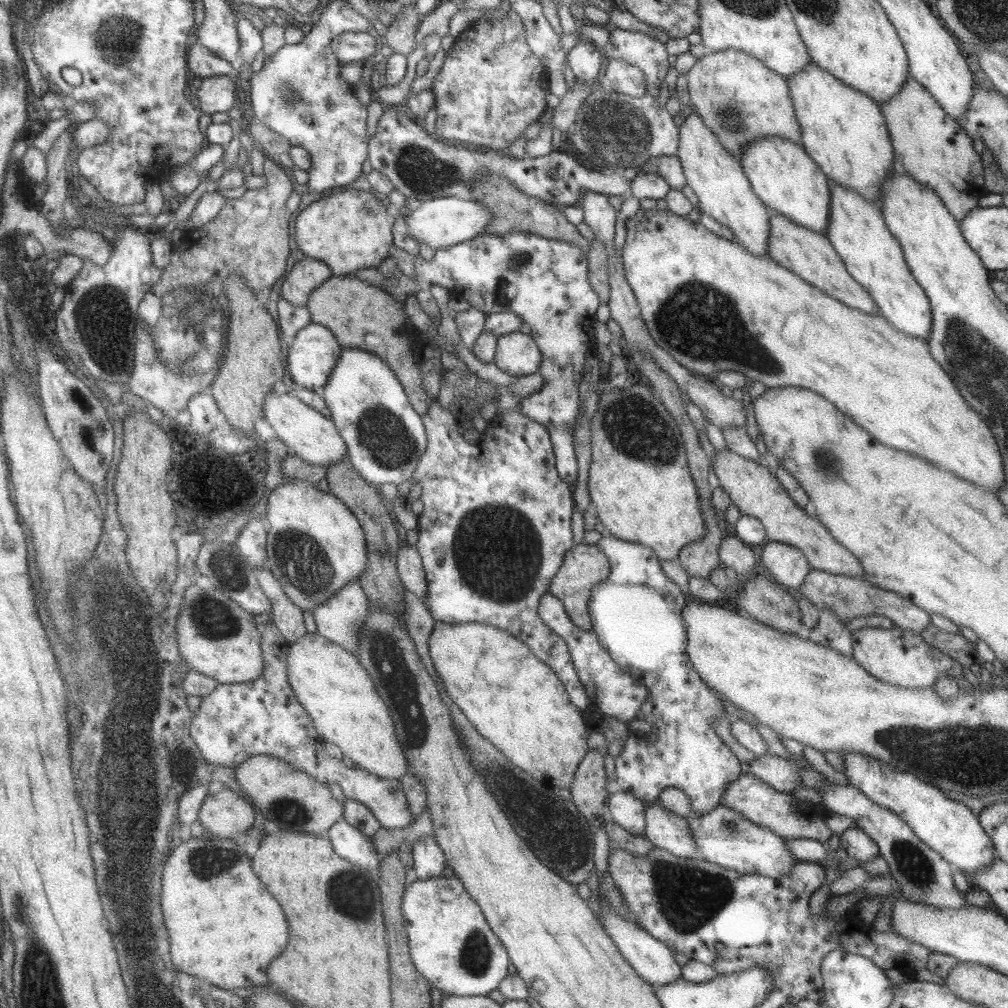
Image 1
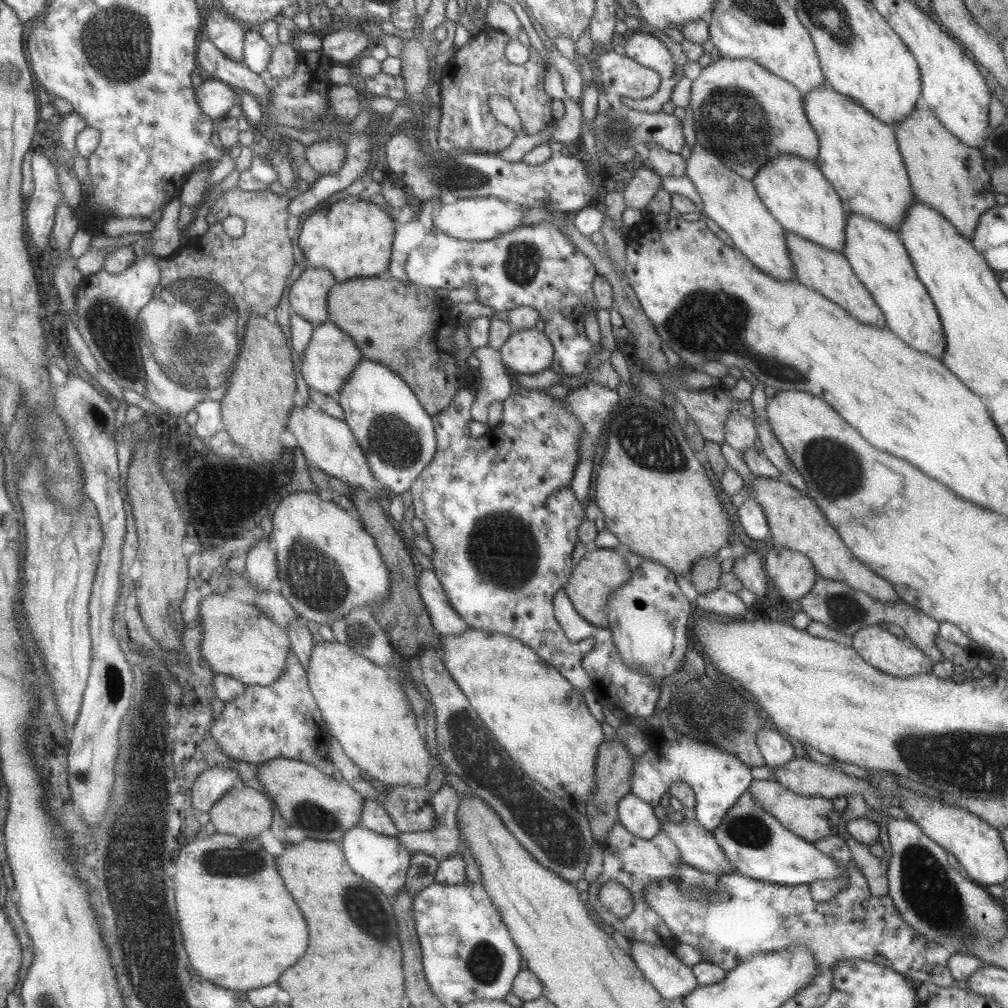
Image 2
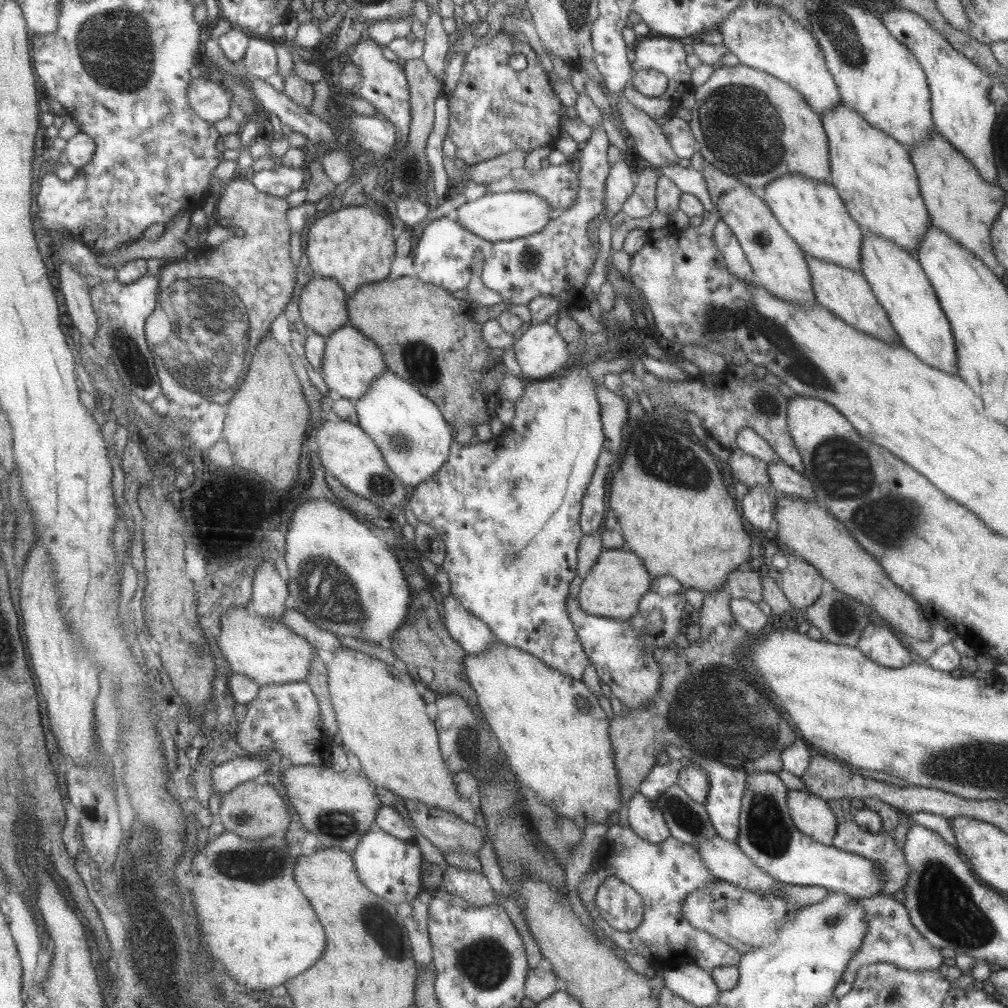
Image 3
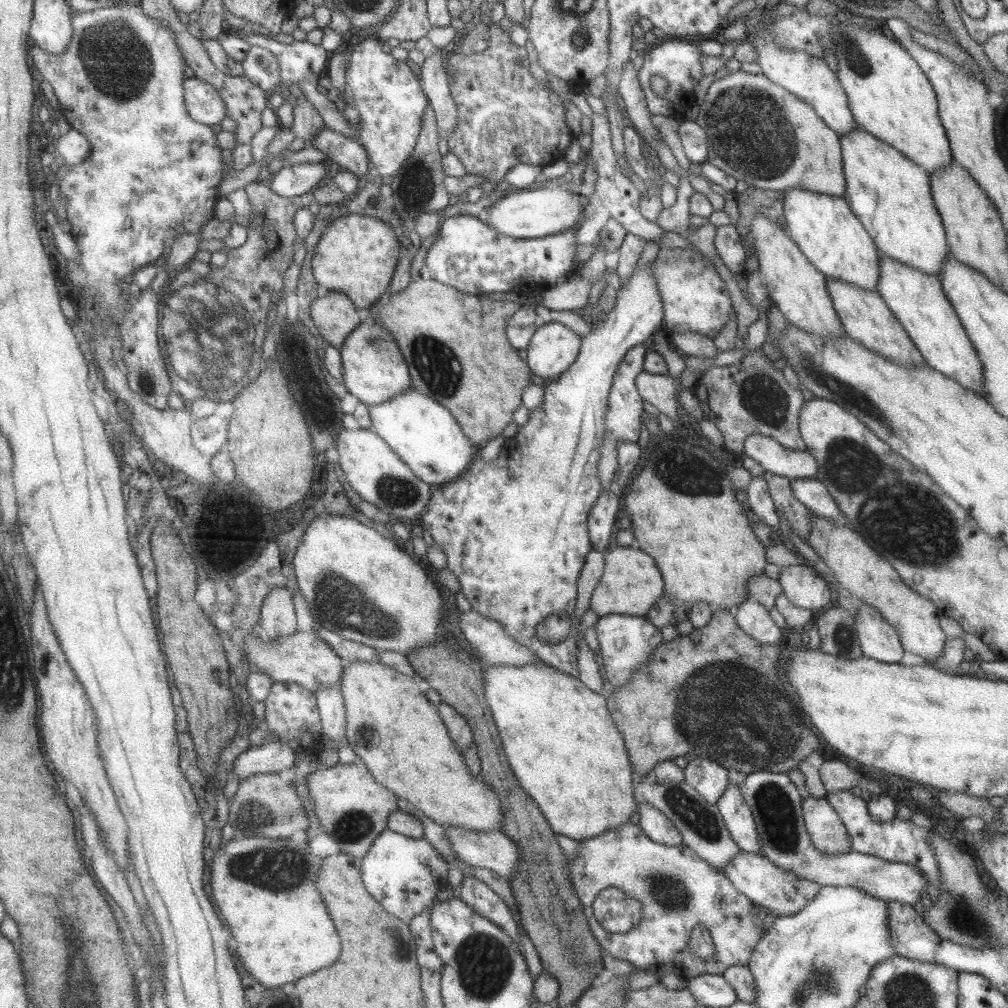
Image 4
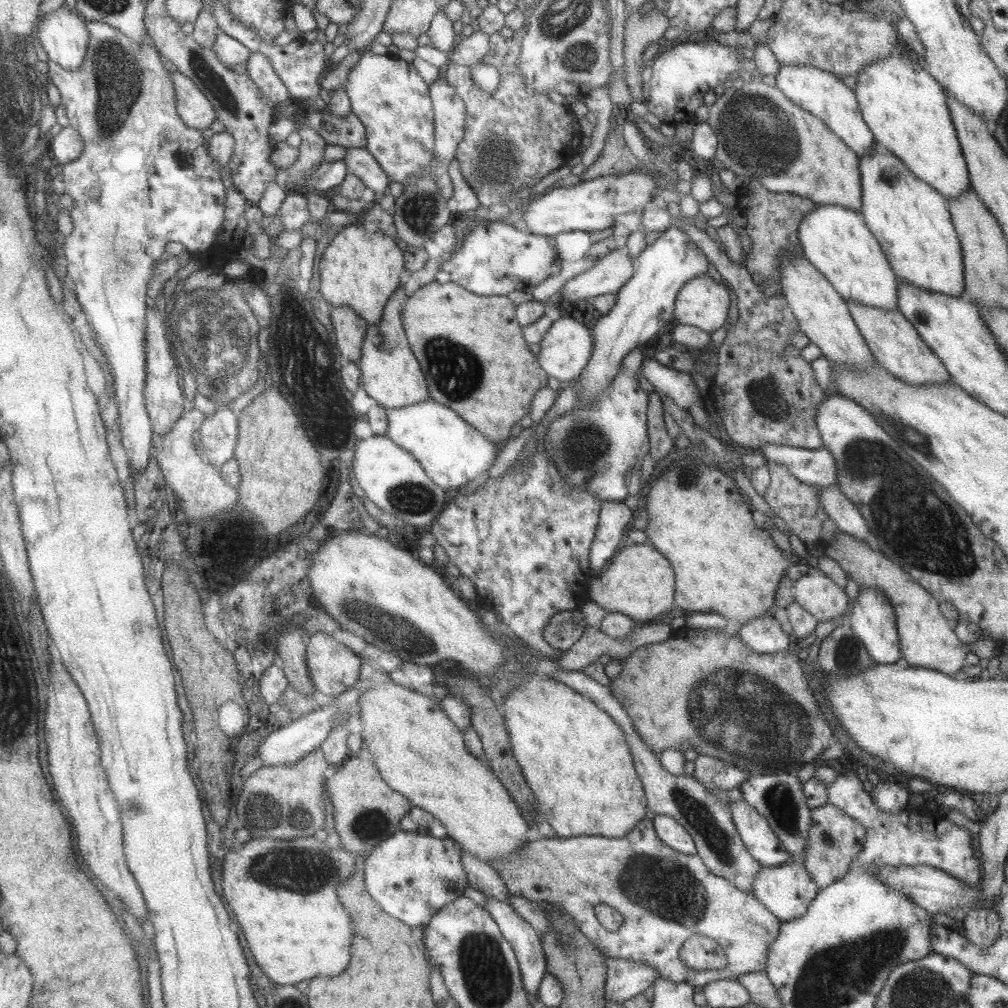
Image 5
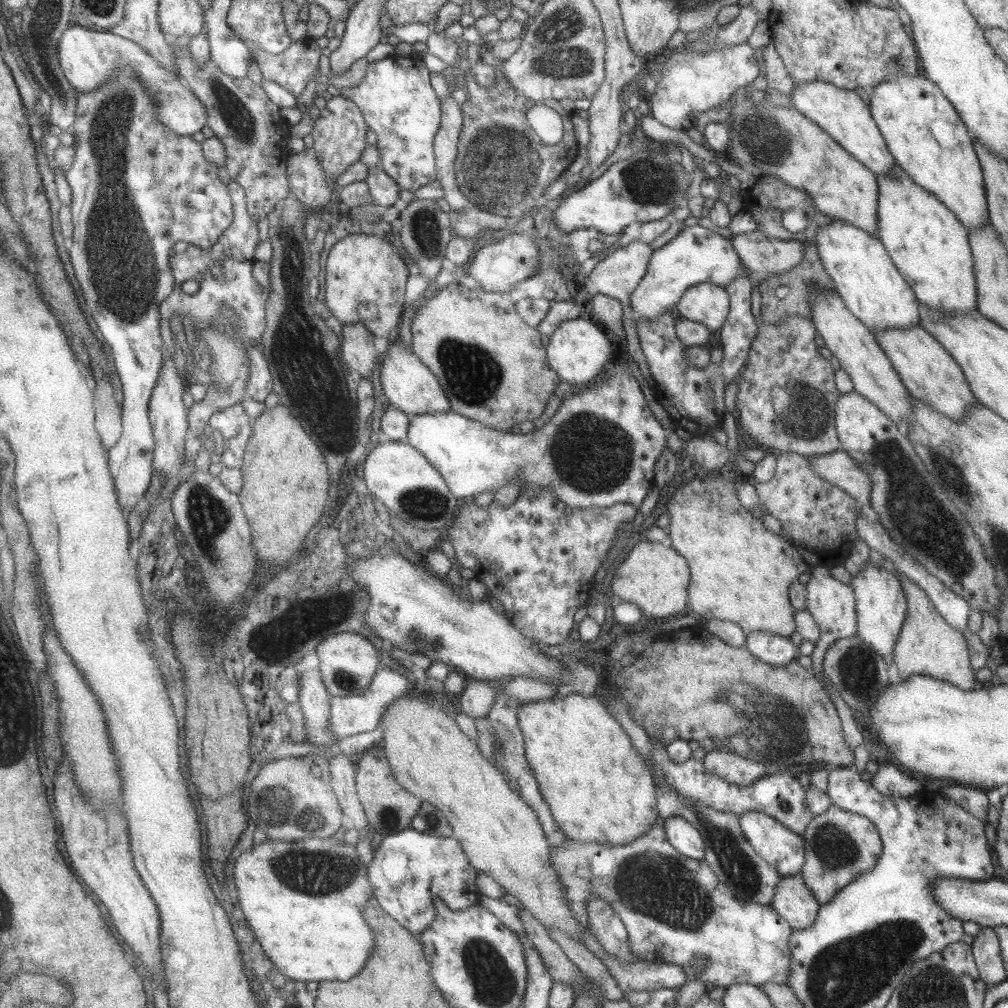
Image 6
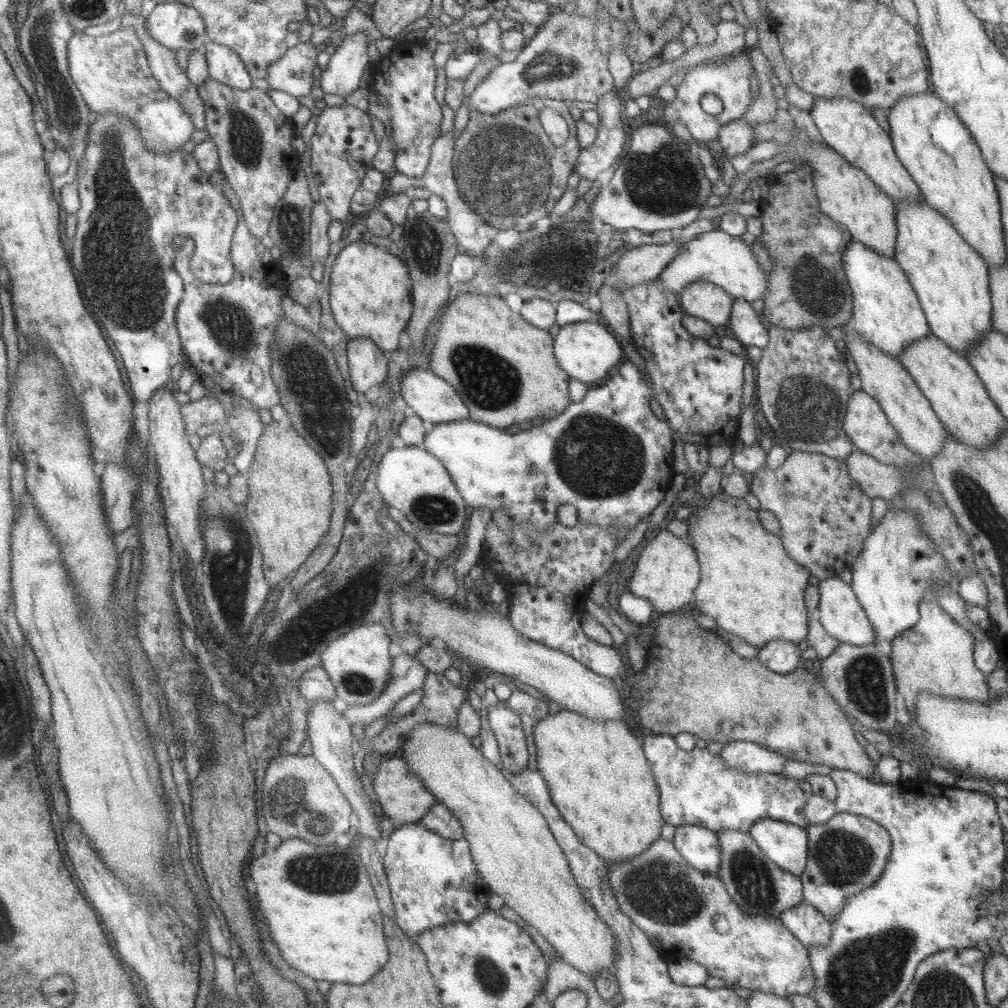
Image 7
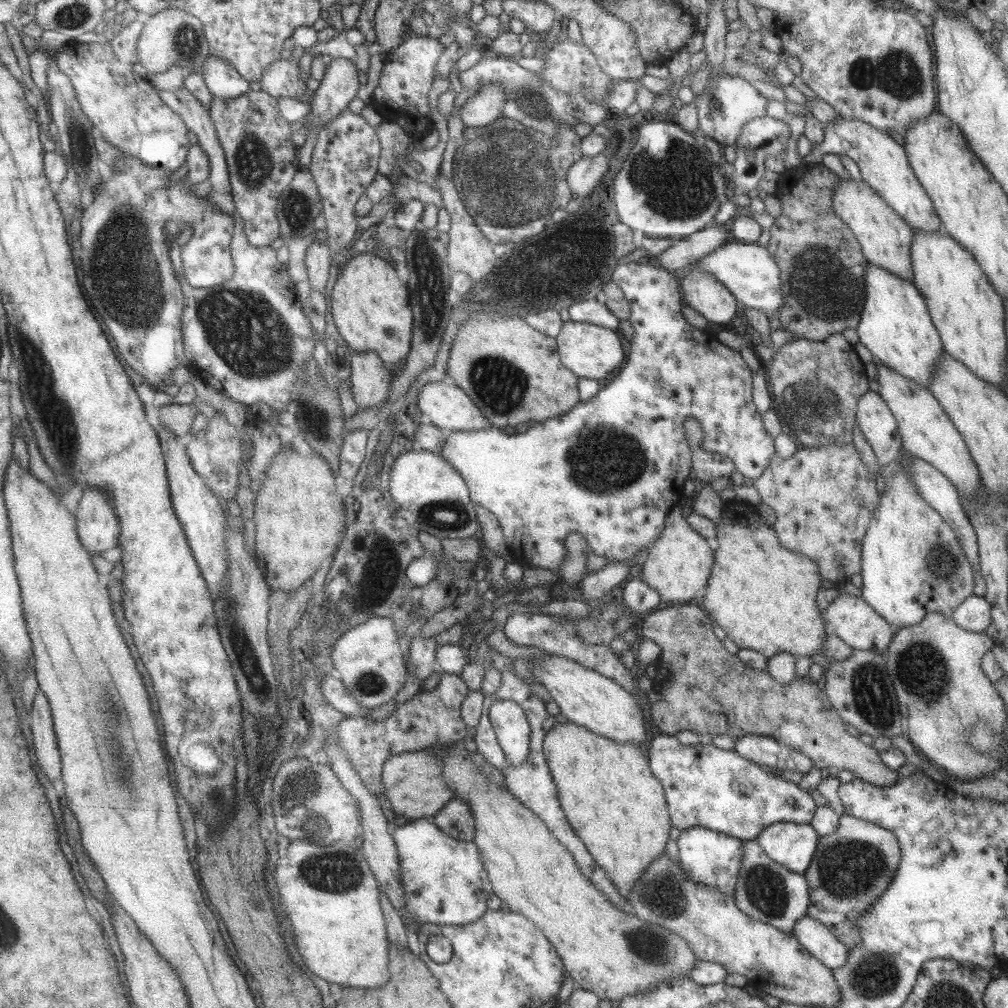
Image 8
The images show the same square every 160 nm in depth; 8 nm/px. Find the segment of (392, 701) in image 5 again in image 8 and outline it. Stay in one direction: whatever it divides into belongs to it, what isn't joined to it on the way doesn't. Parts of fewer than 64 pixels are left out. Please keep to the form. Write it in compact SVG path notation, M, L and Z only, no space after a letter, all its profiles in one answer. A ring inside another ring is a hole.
M464 740L455 741L447 748L444 757L444 777L454 798L468 801L475 817L475 838L483 867L492 883L492 892L507 904L511 912L521 914L543 932L557 952L565 971L576 986L593 992L598 1000L620 1001L625 996L645 992L663 979L686 978L697 960L689 943L658 924L649 924L630 912L615 908L581 874L572 854L548 831L545 823L533 814L505 787L486 779L475 762L474 754L465 749Z

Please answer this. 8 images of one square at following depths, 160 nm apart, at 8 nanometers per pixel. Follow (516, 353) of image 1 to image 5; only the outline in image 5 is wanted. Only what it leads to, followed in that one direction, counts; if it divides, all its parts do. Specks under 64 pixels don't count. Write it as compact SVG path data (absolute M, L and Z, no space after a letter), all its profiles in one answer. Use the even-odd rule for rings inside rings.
M559 317L554 320L551 326L544 332L543 338L538 342L537 364L545 371L545 374L558 381L567 382L575 380L582 371L589 358L592 338L587 328L572 319L571 317Z

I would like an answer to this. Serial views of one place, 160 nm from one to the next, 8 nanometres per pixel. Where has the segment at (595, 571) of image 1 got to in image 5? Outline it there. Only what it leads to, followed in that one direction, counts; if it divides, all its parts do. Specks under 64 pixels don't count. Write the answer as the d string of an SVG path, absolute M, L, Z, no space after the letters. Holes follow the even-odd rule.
M632 544L623 546L617 554L612 556L604 570L597 574L603 598L595 598L595 592L591 592L591 599L605 612L620 612L629 616L635 622L651 620L661 612L667 612L670 608L675 609L674 572L668 560L661 556L649 544Z

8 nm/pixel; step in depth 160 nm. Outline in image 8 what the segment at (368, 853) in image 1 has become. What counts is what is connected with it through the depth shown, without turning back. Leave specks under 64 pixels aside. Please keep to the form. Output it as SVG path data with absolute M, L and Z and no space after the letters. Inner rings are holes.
M431 818L408 820L404 825L392 829L392 831L399 849L399 856L402 866L402 880L405 889L404 898L406 898L404 900L404 903L407 904L408 910L410 910L410 914L412 914L412 916L417 916L416 922L418 923L411 923L409 925L409 930L412 930L413 932L417 933L419 932L419 927L422 927L422 925L427 923L443 925L469 924L475 922L475 920L479 919L480 916L488 910L488 908L485 905L485 902L487 902L487 898L493 893L492 883L491 880L488 878L487 873L485 872L485 869L483 867L483 861L480 856L480 851L473 841L457 840L456 837L449 836L449 833L443 832L431 820Z

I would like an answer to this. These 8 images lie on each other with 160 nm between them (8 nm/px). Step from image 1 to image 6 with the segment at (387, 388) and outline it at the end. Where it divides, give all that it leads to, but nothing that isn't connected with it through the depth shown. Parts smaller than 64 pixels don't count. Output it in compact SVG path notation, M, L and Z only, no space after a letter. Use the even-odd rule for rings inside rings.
M618 372L607 382L595 385L590 390L587 390L587 392L581 392L563 398L553 416L547 418L547 423L543 424L538 430L531 430L525 434L513 434L509 431L507 433L499 432L496 429L489 428L488 425L481 424L480 421L469 420L468 417L461 416L461 413L449 410L415 416L413 422L410 424L411 428L409 428L408 442L413 445L413 447L421 450L421 453L424 453L425 457L429 458L429 461L441 471L441 475L443 475L449 486L449 493L453 494L459 501L462 501L463 498L468 496L474 498L480 493L487 492L487 490L495 493L495 491L498 490L499 487L504 486L506 482L511 483L517 480L517 484L519 484L519 494L532 484L533 488L549 490L549 492L553 494L553 498L562 500L567 506L573 508L612 507L617 502L629 503L634 507L639 507L647 492L655 486L653 483L653 466L655 466L655 460L657 460L659 453L663 452L663 448L665 448L666 444L666 441L663 440L664 432L661 424L653 418L653 414L649 411L647 406L637 381L635 381L632 376L627 376L625 372Z

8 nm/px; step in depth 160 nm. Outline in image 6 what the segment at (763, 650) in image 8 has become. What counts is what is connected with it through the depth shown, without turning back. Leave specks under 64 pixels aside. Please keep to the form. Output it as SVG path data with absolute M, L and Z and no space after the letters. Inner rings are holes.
M703 475L701 478L693 478L687 484L679 484L675 486L675 490L671 492L671 496L665 502L667 515L669 515L669 524L667 524L667 536L669 536L670 547L685 559L689 567L689 586L687 588L687 599L689 608L691 608L693 615L699 619L719 619L728 620L737 624L742 628L742 631L748 635L753 631L769 631L773 634L789 637L795 631L794 612L789 604L789 584L793 584L797 580L797 576L801 572L809 570L807 563L802 556L787 542L782 539L780 535L769 532L763 527L761 520L753 518L750 512L739 502L737 494L735 494L735 486L733 482L728 482L725 478L717 475Z

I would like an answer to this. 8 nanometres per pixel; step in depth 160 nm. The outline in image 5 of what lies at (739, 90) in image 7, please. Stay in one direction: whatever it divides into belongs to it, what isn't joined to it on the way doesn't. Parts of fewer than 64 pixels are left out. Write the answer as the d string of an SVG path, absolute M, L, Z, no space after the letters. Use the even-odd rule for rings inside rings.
M685 42L665 47L663 53L650 64L650 79L642 83L643 102L648 112L662 123L676 125L693 122L693 112L703 105L703 93L708 90L718 92L731 72L741 70L738 63L743 59L741 49L738 45L729 47L714 42Z

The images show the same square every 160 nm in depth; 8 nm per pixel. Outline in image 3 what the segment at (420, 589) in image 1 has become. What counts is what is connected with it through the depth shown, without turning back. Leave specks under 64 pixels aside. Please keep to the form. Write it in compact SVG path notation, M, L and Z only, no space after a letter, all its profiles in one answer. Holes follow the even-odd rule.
M450 595L444 596L444 623L449 634L468 654L479 654L498 640L490 633L484 622L473 616Z

